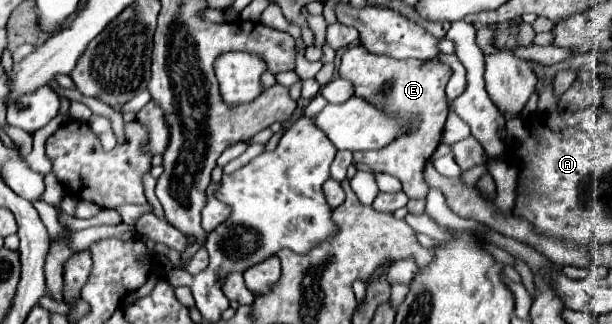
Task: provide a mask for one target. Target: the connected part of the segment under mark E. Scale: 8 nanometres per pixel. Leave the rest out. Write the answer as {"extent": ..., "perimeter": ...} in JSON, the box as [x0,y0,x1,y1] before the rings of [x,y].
{"extent":[338,44,452,198],"perimeter":[[[362,44],[350,46],[342,54],[342,64],[338,68],[340,76],[354,84],[354,96],[364,98],[378,110],[390,114],[400,122],[410,122],[412,118],[418,120],[416,130],[398,136],[388,146],[374,150],[374,152],[354,152],[354,164],[362,164],[372,172],[386,172],[396,176],[408,198],[426,198],[428,184],[424,182],[424,166],[442,142],[442,130],[448,114],[448,102],[444,88],[452,74],[450,66],[440,62],[438,58],[432,60],[396,60],[386,54],[370,54]]]}

